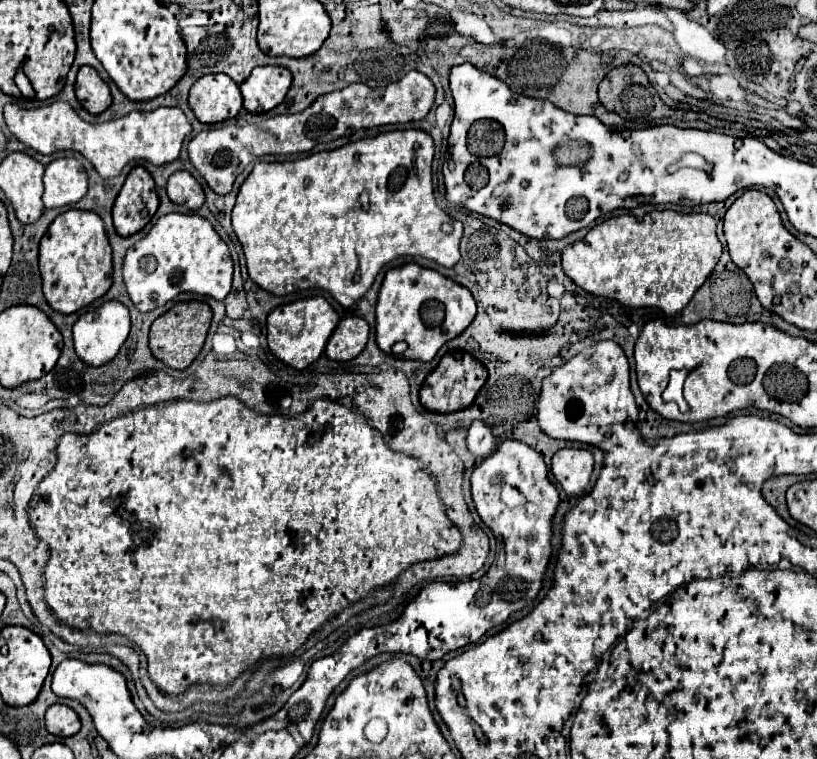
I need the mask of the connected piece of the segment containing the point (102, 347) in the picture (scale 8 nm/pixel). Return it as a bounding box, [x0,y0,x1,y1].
[73,302,129,366]

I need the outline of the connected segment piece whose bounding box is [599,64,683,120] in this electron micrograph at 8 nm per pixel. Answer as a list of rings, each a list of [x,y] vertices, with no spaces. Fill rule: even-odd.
[[[621,64],[617,68],[613,68],[603,82],[599,84],[599,100],[607,110],[617,112],[621,118],[625,120],[633,120],[633,118],[645,118],[645,120],[657,120],[657,118],[683,118],[683,110],[677,108],[669,108],[661,102],[657,90],[653,88],[653,84],[647,80],[647,74],[635,66],[635,64]]]

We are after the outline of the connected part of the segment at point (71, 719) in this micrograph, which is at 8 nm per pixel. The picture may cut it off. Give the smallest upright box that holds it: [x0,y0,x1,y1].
[45,706,81,736]

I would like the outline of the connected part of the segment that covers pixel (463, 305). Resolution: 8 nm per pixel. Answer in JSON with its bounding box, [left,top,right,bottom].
[377,264,477,362]

